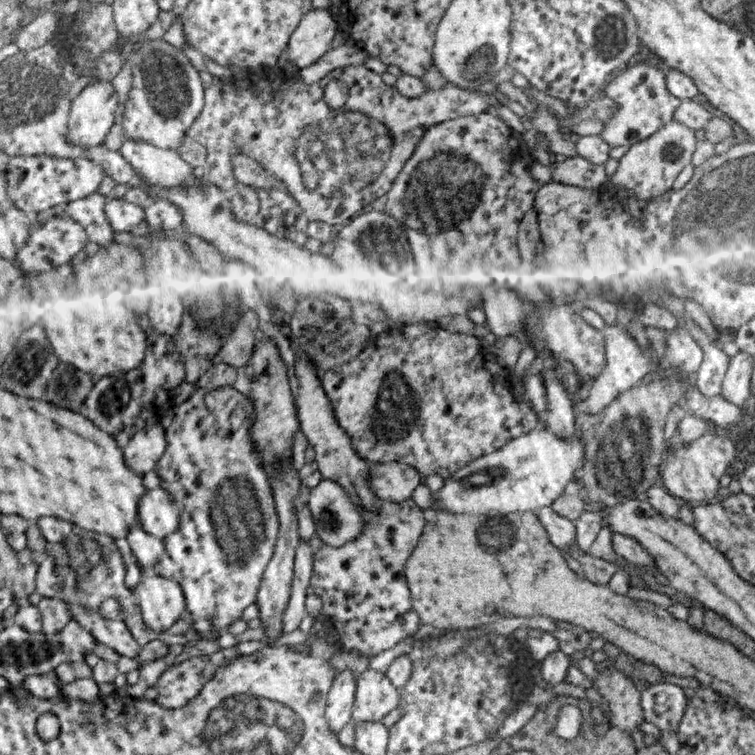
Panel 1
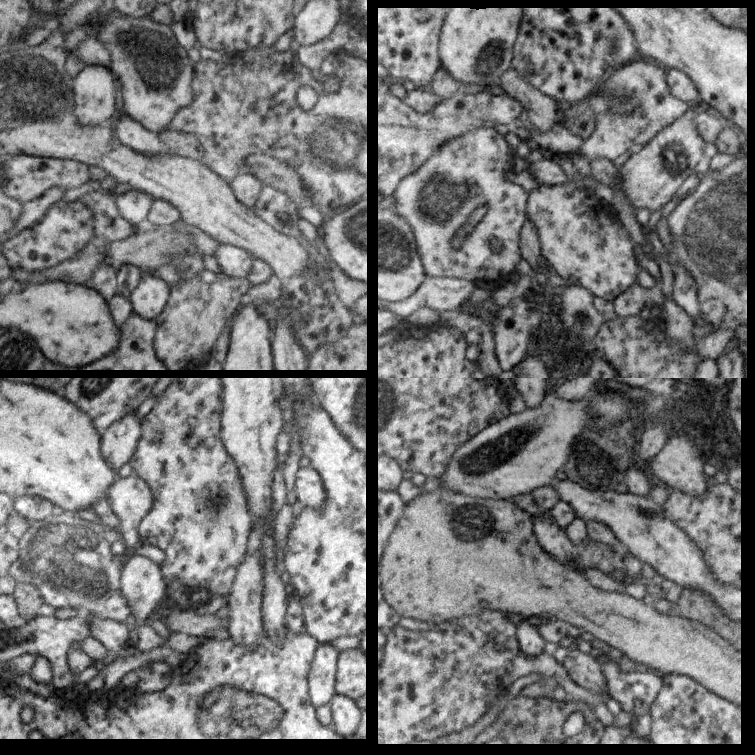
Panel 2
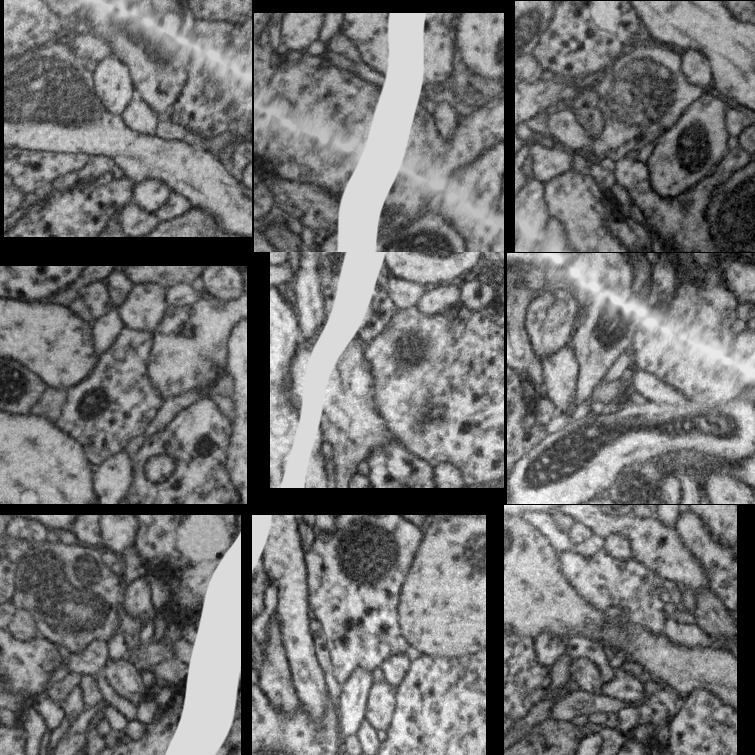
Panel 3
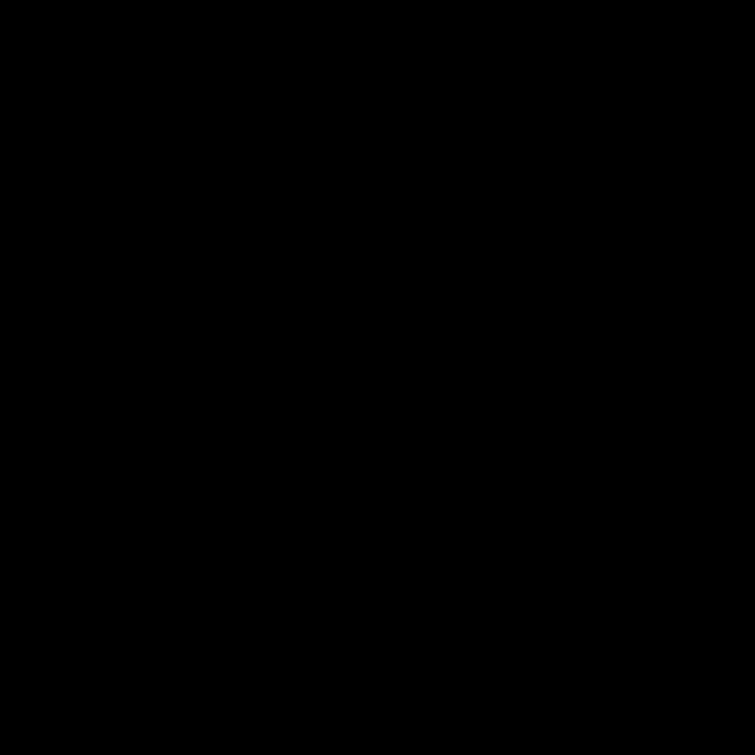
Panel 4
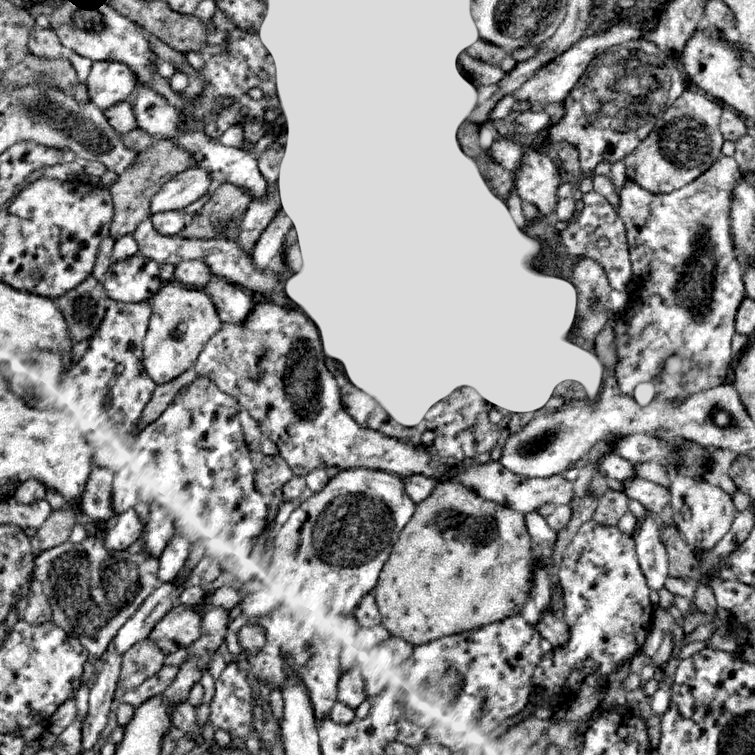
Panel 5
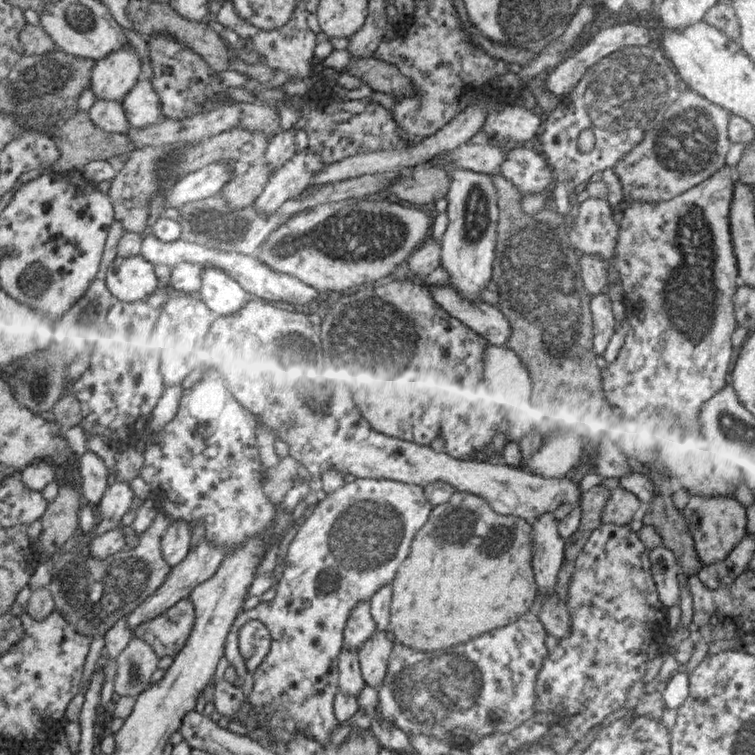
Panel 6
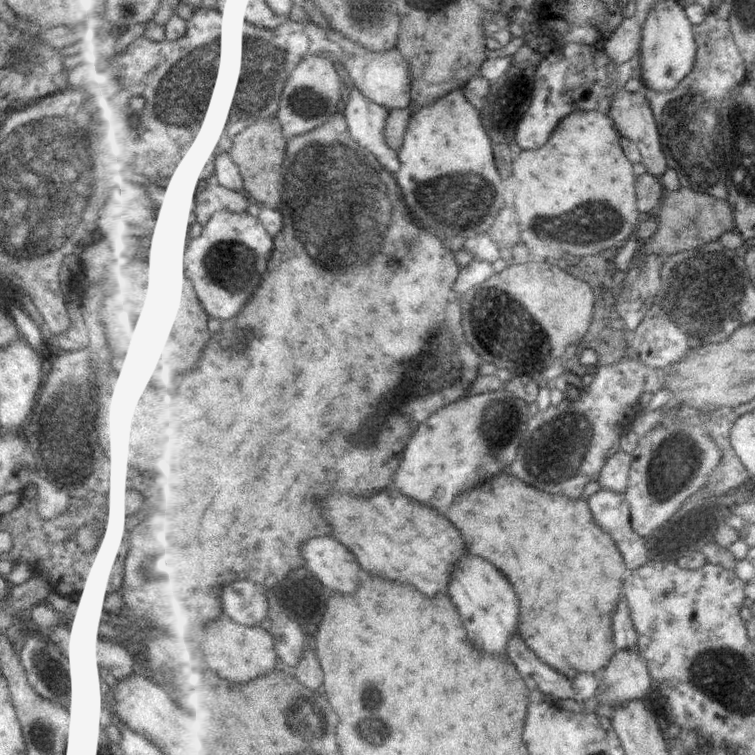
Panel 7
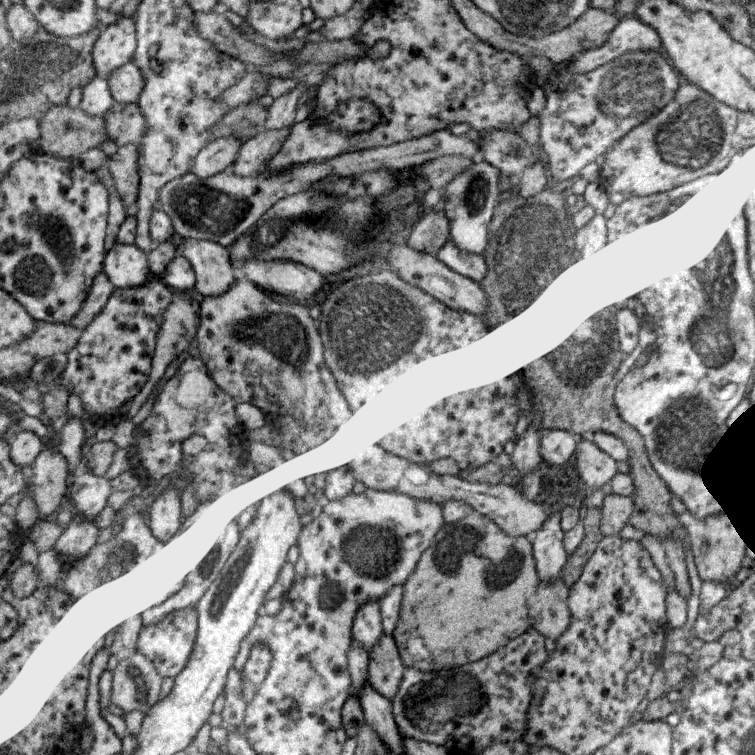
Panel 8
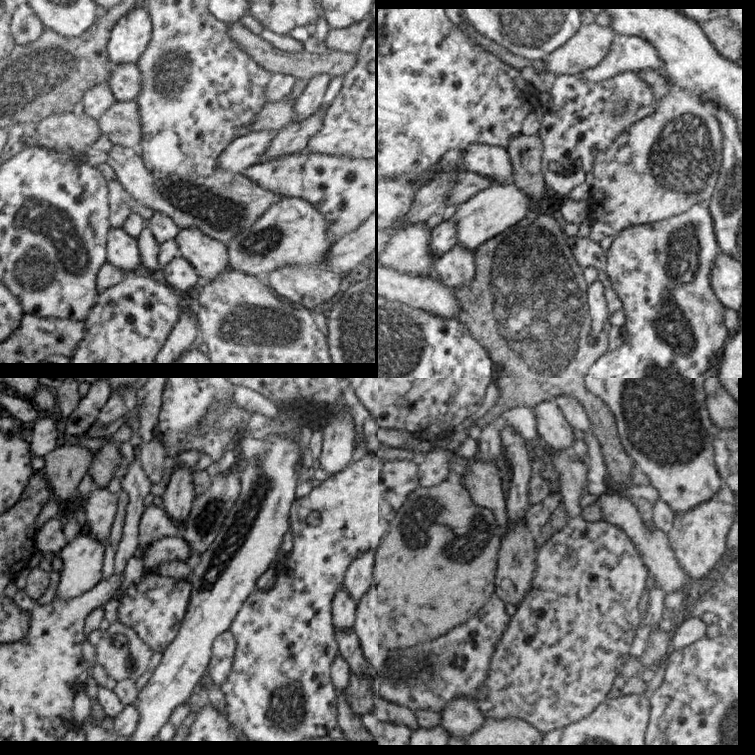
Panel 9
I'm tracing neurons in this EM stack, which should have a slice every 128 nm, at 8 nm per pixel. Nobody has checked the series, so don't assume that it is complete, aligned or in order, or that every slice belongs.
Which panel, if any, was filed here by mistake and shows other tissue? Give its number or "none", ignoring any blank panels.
7

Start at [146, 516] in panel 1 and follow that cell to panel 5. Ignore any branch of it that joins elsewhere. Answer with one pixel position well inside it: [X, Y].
[129, 528]

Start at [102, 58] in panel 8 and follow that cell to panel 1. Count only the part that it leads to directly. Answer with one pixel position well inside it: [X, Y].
[92, 115]

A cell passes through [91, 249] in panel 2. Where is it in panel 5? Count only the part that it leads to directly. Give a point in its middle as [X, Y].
[131, 195]

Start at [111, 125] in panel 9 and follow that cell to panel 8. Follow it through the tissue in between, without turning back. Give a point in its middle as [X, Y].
[125, 125]

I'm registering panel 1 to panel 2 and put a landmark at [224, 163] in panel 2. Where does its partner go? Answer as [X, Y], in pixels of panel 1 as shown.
[227, 172]

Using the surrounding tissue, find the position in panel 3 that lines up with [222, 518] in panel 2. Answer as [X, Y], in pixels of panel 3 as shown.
[216, 545]

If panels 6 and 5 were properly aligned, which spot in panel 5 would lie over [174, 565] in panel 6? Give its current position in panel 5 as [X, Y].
[175, 568]

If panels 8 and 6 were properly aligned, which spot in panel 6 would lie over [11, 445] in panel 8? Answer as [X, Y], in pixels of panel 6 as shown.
[29, 462]

